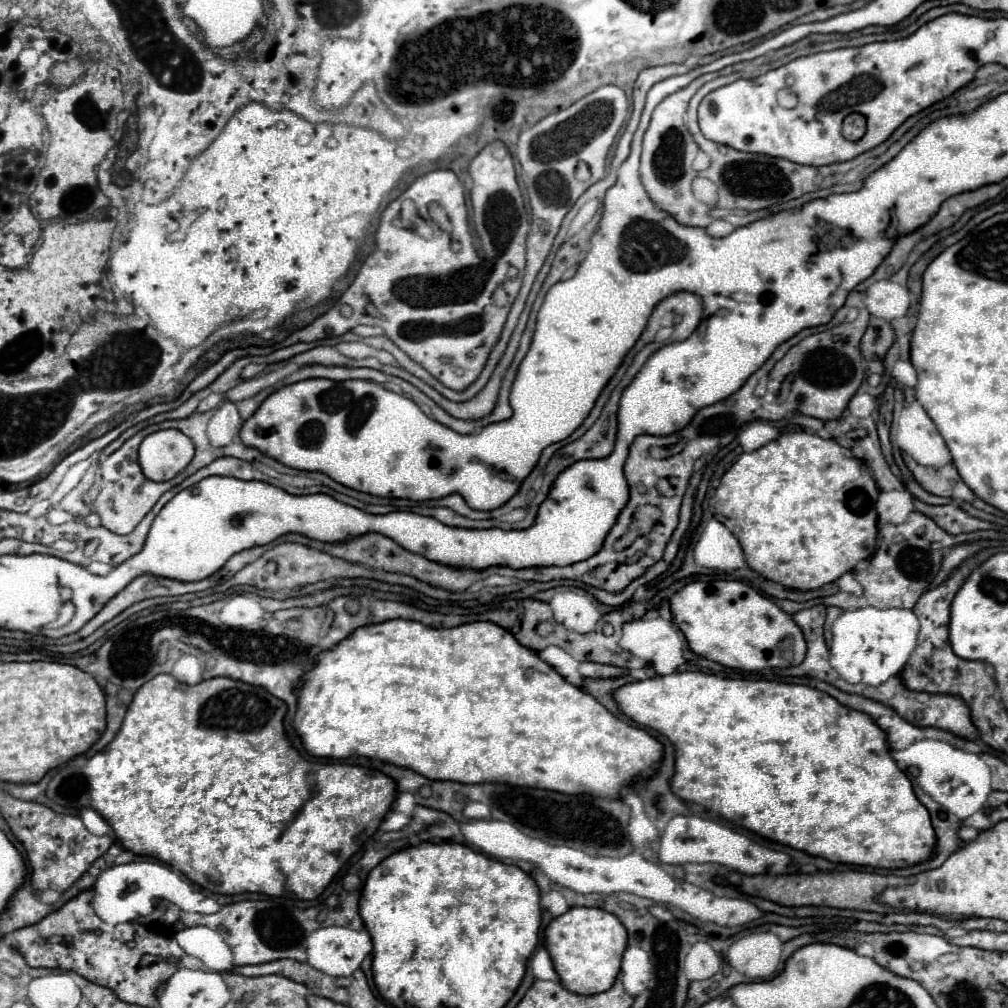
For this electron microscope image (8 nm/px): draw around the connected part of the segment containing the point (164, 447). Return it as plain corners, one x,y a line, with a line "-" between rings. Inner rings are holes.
178,429
154,431
154,481
176,477
194,457
192,441

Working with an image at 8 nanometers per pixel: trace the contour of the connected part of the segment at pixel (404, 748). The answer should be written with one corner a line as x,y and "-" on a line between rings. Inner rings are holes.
388,619
382,623
372,623
354,629
346,639
342,639
332,649
326,649
314,657
314,667
300,677
300,687
294,689
298,699
296,715
292,719
294,731
300,735
304,749
312,757
326,757
326,759
346,759
352,755
380,759
398,767
412,769
428,779
438,781
458,781
458,783
508,783
518,787
538,787
550,789
558,793
594,793
596,797
618,797
620,787
626,787
634,775
648,777
652,775
652,763
662,759
662,745
644,729
632,727
626,721
614,717
604,705
594,701
586,691
580,687
570,685
560,677
548,663
538,659
532,649
520,645
512,633
502,629
496,623
466,623
450,629
436,629
428,627
418,621
410,619

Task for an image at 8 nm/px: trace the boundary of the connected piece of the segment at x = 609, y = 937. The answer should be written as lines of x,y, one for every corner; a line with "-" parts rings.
572,907
552,919
544,937
554,969
566,989
578,995
594,995
614,985
626,949
626,929
616,915
596,907

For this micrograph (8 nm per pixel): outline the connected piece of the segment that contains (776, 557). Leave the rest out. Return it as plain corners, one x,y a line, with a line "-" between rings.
796,431
784,433
752,453
744,453
722,475
714,495
714,515
738,537
750,569
770,581
808,591
836,581
876,551
876,499
876,481
862,459
854,457
850,449
838,445
834,439

